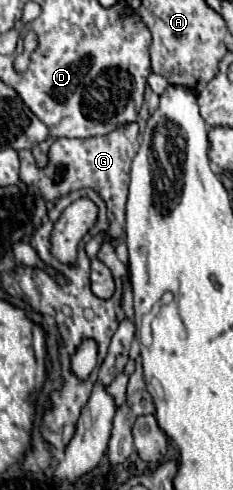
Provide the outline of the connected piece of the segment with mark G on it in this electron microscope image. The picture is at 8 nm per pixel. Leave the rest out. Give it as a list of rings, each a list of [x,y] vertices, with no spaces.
[[[128,123],[116,131],[90,137],[90,139],[56,139],[48,149],[48,165],[38,167],[32,151],[20,151],[20,179],[38,189],[46,203],[54,203],[78,189],[94,189],[108,207],[108,231],[110,239],[118,239],[124,233],[124,205],[128,195],[130,163],[138,151],[138,123]]]

